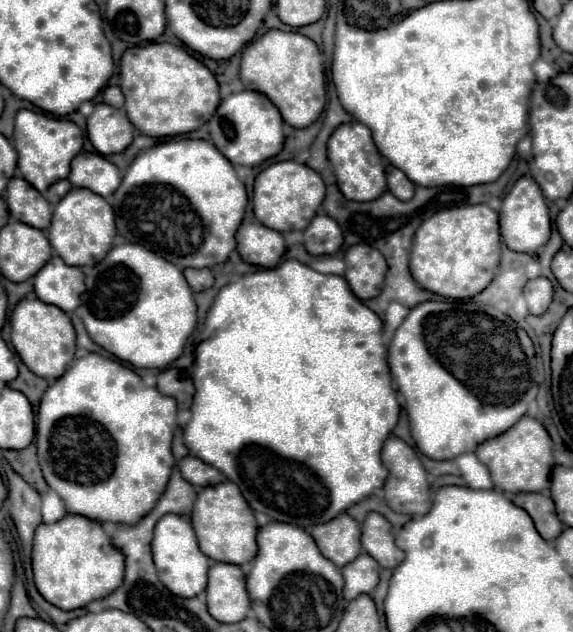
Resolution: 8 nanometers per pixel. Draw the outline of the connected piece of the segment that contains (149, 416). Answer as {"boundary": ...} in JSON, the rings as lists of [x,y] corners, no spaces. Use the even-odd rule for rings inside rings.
{"boundary":[[[88,353],[86,357],[76,359],[74,365],[52,387],[46,389],[40,401],[36,423],[38,457],[46,483],[62,497],[62,501],[66,503],[66,511],[76,511],[78,515],[88,515],[88,519],[102,519],[114,523],[136,523],[136,519],[142,519],[156,505],[156,499],[160,499],[160,495],[164,493],[174,467],[170,445],[174,437],[176,411],[178,407],[172,397],[162,395],[154,387],[152,389],[144,387],[142,379],[120,361],[104,359],[102,355],[96,353]],[[68,419],[80,419],[80,443],[74,449],[76,455],[68,455],[64,451],[66,441],[58,441],[60,437],[66,437],[60,435],[60,429],[62,433],[68,429]]]}

